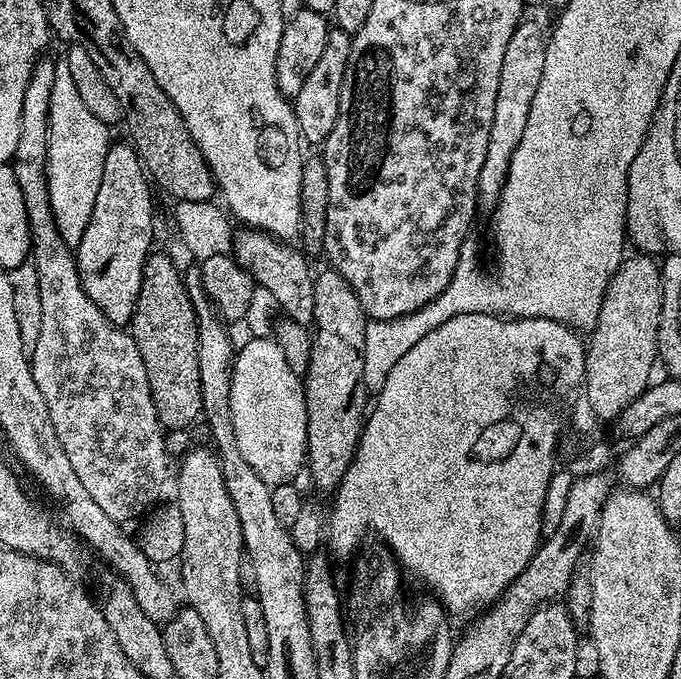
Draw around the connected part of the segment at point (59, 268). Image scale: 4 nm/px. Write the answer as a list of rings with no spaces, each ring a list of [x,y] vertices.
[[[47,58],[36,61],[30,82],[26,86],[26,95],[22,98],[22,130],[18,134],[18,146],[10,161],[14,178],[18,178],[18,187],[22,190],[22,202],[26,202],[27,235],[32,236],[30,261],[37,270],[38,293],[41,294],[42,304],[42,326],[30,363],[34,382],[38,382],[38,389],[48,406],[58,440],[78,475],[78,481],[104,513],[119,524],[127,524],[126,522],[145,515],[159,501],[158,496],[166,480],[170,458],[164,442],[164,428],[157,418],[157,410],[150,394],[150,382],[144,384],[142,380],[142,388],[126,388],[120,384],[122,380],[118,378],[118,368],[114,364],[110,366],[110,362],[122,358],[124,352],[128,354],[128,358],[134,356],[136,362],[136,355],[140,351],[131,331],[112,324],[110,318],[106,318],[106,314],[102,314],[102,310],[98,310],[95,302],[88,297],[80,281],[73,249],[62,238],[52,213],[47,169],[48,111],[55,69],[56,64]]]

